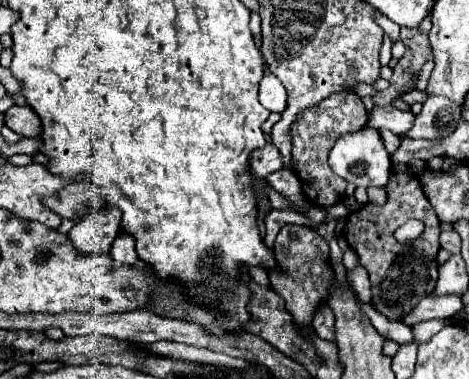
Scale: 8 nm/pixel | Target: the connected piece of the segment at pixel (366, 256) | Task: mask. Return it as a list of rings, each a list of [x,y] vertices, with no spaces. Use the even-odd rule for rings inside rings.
[[[396,172],[386,186],[386,204],[366,204],[360,210],[346,216],[346,226],[342,236],[356,252],[358,262],[370,274],[372,308],[384,314],[388,320],[400,320],[412,312],[412,308],[428,294],[434,292],[438,280],[436,254],[440,250],[440,222],[430,208],[418,178],[412,172]],[[408,218],[424,222],[424,232],[412,244],[400,244],[394,238],[394,230],[402,226]]]

